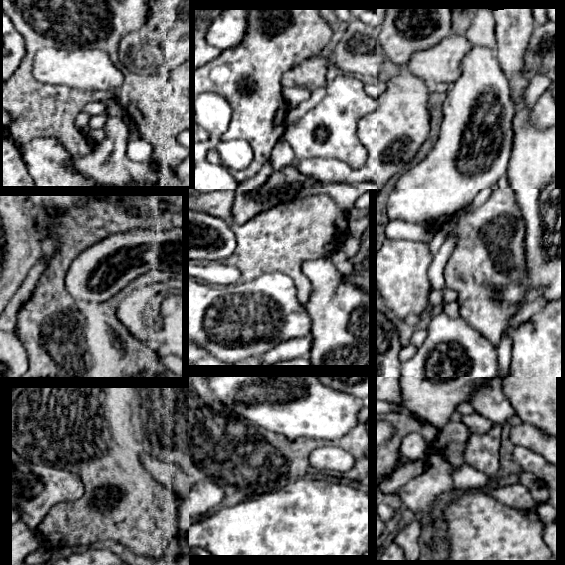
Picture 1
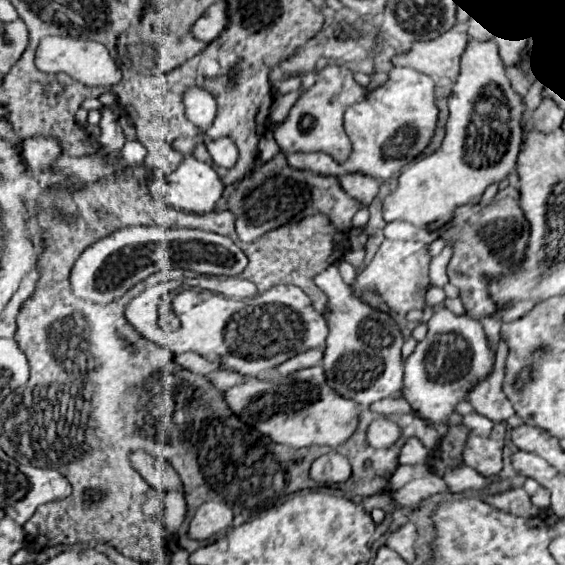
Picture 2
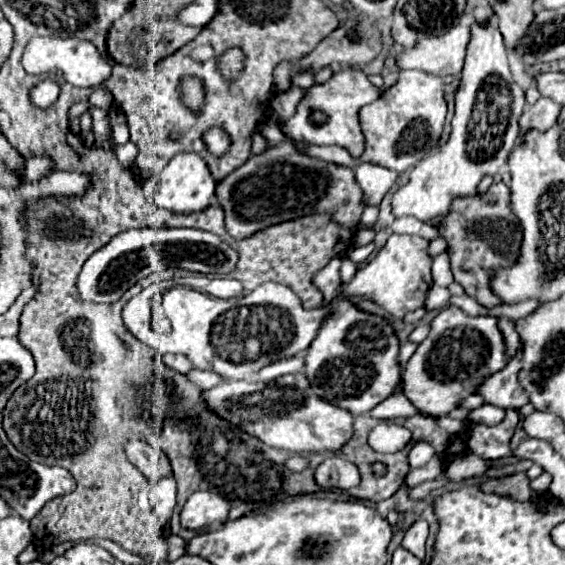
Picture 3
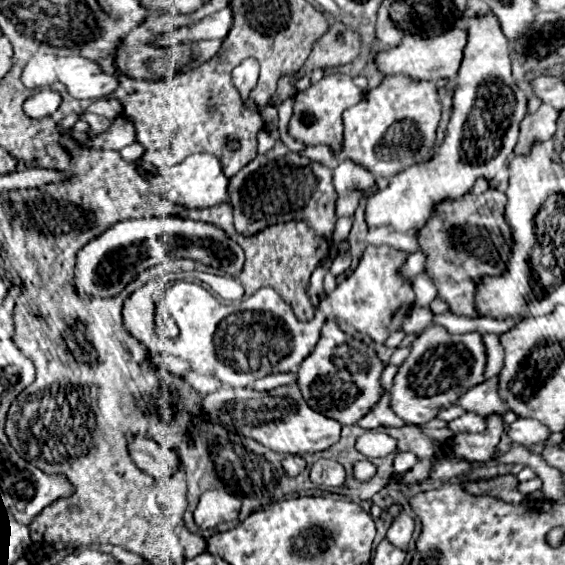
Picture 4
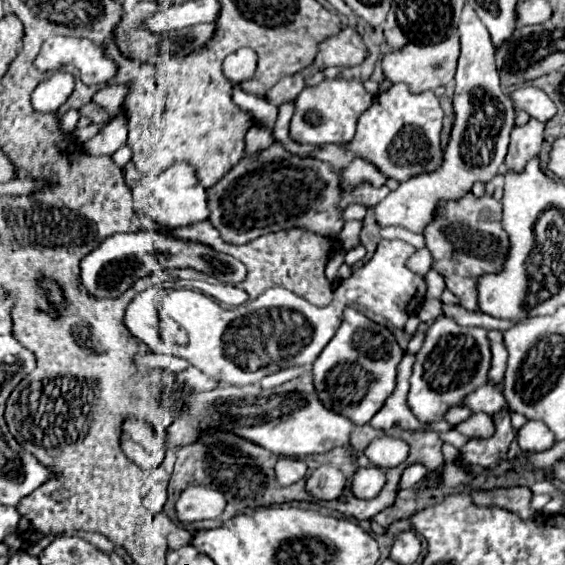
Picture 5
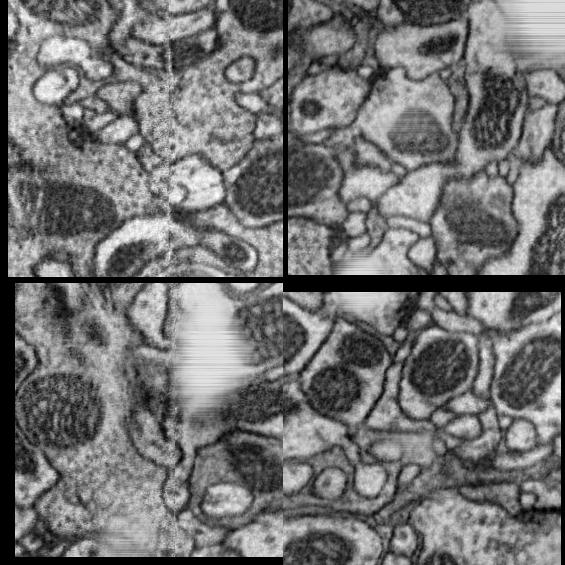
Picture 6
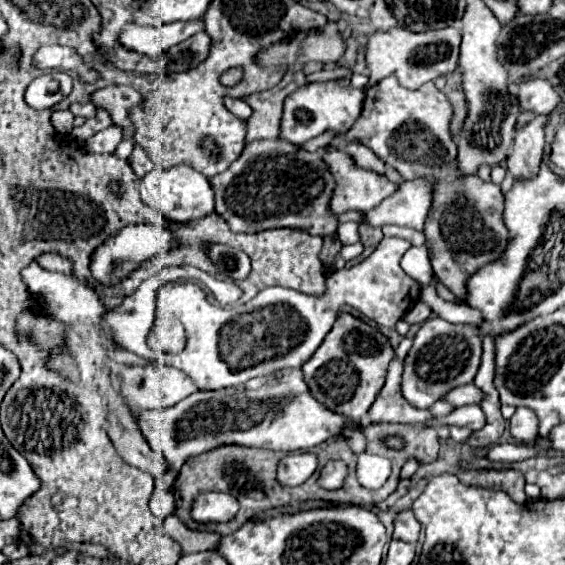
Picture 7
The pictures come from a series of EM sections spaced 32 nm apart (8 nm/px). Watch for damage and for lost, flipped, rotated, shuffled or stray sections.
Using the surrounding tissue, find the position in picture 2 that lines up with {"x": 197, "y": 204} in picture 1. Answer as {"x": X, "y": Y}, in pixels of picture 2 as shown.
{"x": 204, "y": 223}

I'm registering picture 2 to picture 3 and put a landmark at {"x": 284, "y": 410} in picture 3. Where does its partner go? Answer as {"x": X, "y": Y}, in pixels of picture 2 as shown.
{"x": 296, "y": 405}

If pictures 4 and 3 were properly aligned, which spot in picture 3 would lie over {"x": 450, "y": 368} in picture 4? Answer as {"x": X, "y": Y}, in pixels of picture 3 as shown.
{"x": 466, "y": 353}

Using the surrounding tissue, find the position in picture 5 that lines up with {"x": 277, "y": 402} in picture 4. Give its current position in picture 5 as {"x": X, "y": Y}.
{"x": 288, "y": 397}

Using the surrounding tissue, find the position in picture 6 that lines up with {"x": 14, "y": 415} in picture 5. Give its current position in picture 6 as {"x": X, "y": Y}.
{"x": 22, "y": 414}

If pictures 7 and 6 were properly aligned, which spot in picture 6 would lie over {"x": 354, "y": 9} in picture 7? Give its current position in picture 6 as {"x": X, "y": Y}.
{"x": 359, "y": 1}

